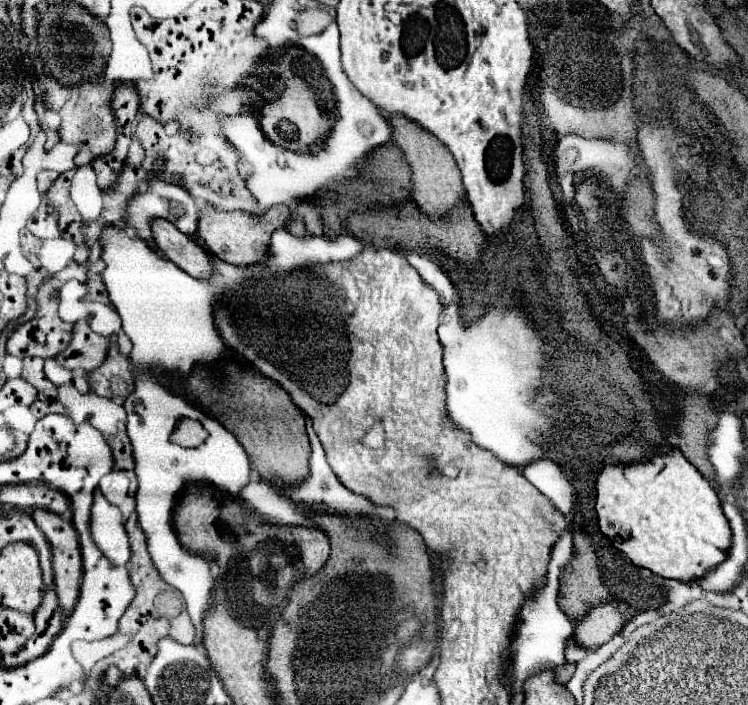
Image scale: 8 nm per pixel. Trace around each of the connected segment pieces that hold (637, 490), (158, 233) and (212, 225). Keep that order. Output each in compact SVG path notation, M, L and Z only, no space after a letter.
M672 446L656 450L656 454L646 462L604 466L596 480L596 516L602 534L610 538L616 550L626 554L634 566L648 568L662 578L676 578L684 582L700 578L726 558L726 550L730 546L730 524L722 512L720 498L698 468Z
M154 220L152 222L154 232L154 244L156 248L174 264L178 264L186 274L208 280L214 272L210 254L198 244L196 240L190 240L186 234L182 234L178 228L174 228L166 220Z
M204 204L200 210L200 222L198 222L198 236L204 242L204 246L218 256L220 260L234 264L234 266L256 266L264 264L268 258L268 246L270 246L270 234L282 226L284 210L270 208L262 216L252 218L252 214L244 212L218 212L212 206Z

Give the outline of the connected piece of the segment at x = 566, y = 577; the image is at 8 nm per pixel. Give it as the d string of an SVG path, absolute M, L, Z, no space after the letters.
M570 524L570 530L572 530L572 540L574 540L574 554L572 554L570 562L562 568L558 604L562 606L562 612L566 612L566 616L572 622L576 622L580 616L584 616L584 612L588 608L600 604L602 600L608 600L610 592L608 592L606 584L602 582L602 572L598 568L598 558L596 558L592 544L590 544L590 538L576 524Z

